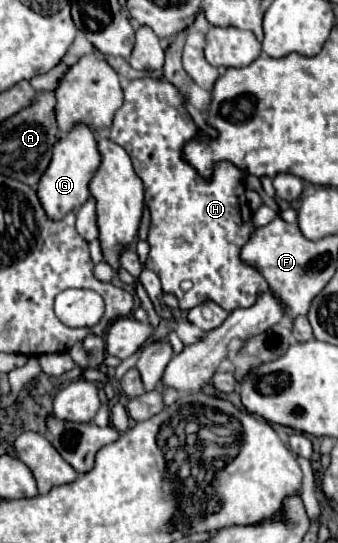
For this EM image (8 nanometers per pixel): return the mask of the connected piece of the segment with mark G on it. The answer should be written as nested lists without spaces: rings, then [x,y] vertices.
[[[77,125],[63,139],[59,139],[55,143],[51,163],[45,169],[45,173],[43,173],[43,177],[39,179],[39,185],[37,185],[37,197],[39,197],[47,217],[51,217],[53,221],[59,221],[69,211],[79,209],[79,205],[83,205],[83,201],[87,201],[89,181],[95,175],[99,163],[101,163],[101,155],[99,155],[99,149],[97,149],[95,133],[85,125]]]

